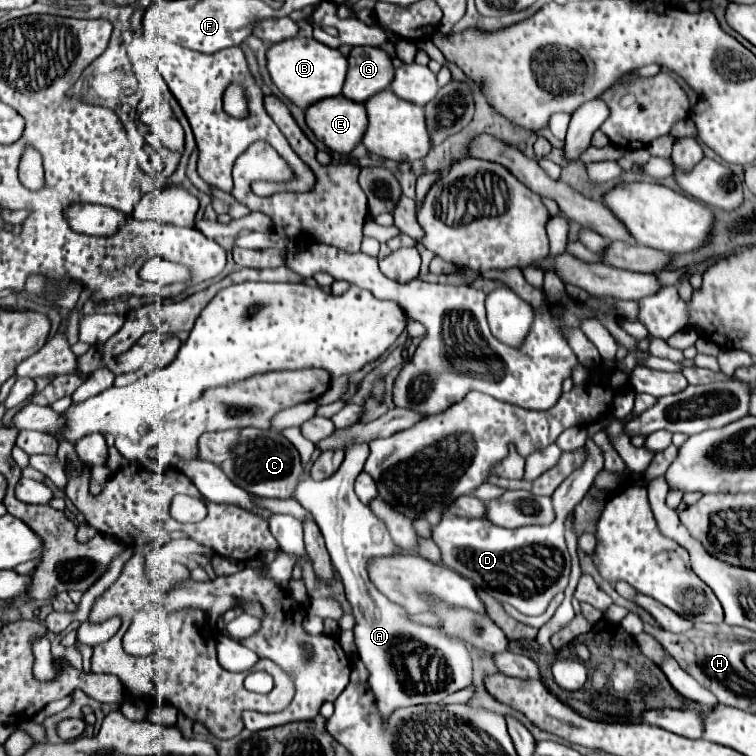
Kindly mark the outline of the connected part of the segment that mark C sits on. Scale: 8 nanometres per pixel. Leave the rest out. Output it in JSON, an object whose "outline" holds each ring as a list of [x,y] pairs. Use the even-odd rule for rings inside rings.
{"outline":[[[216,431],[204,433],[198,439],[198,459],[216,463],[232,483],[258,497],[290,497],[302,477],[302,463],[298,451],[278,431]]]}

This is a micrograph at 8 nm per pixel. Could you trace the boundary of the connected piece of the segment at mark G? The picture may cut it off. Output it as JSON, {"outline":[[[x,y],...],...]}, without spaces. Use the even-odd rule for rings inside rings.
{"outline":[[[352,47],[348,55],[348,77],[344,81],[344,97],[364,103],[378,91],[390,87],[394,67],[390,55],[380,47]]]}

